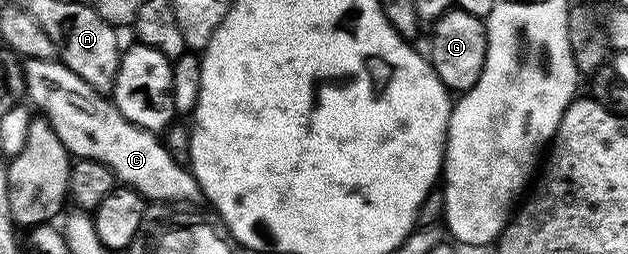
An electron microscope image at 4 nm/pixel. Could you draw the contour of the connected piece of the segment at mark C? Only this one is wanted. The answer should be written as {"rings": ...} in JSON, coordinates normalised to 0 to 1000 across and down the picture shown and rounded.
{"rings":[[[43,232],[35,244],[35,272],[41,394],[75,465],[115,622],[153,634],[174,657],[191,732],[217,744],[234,799],[318,787],[317,713],[303,661],[280,642],[248,528],[205,484],[205,469],[186,437],[175,378],[142,343],[129,295],[110,280],[92,232]]]}

